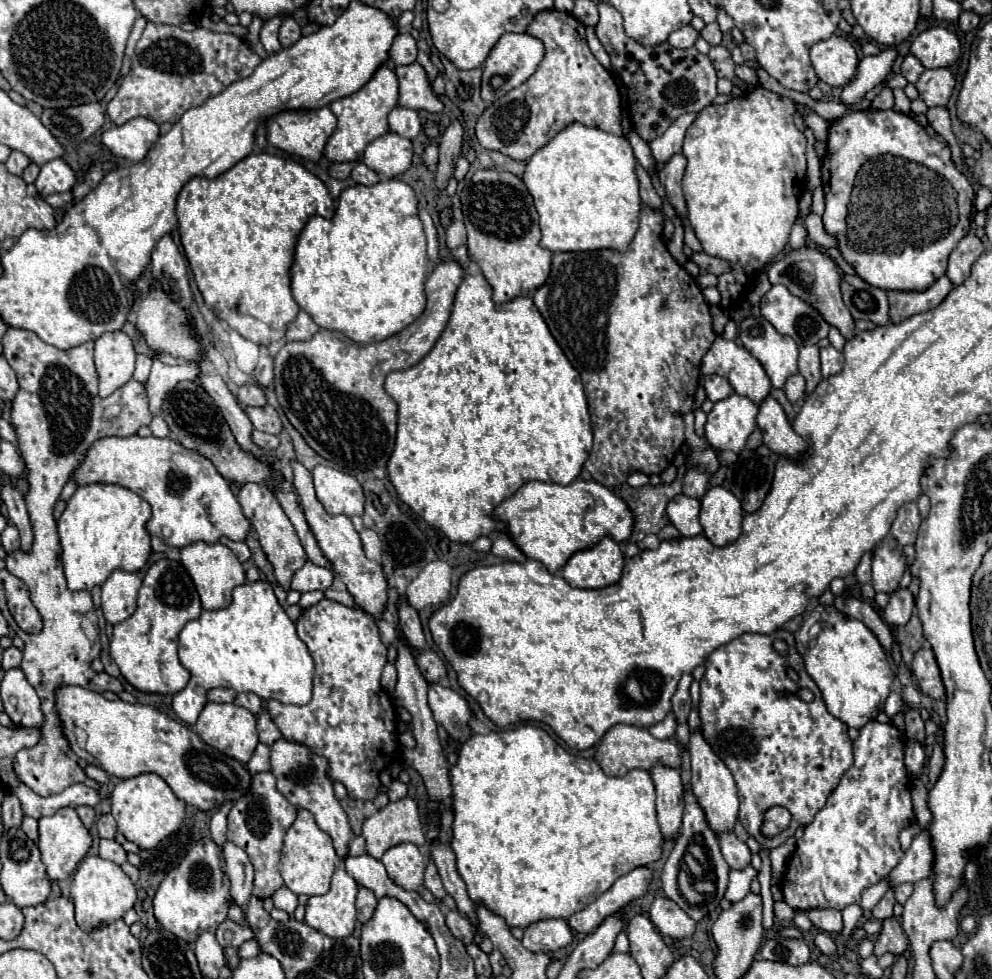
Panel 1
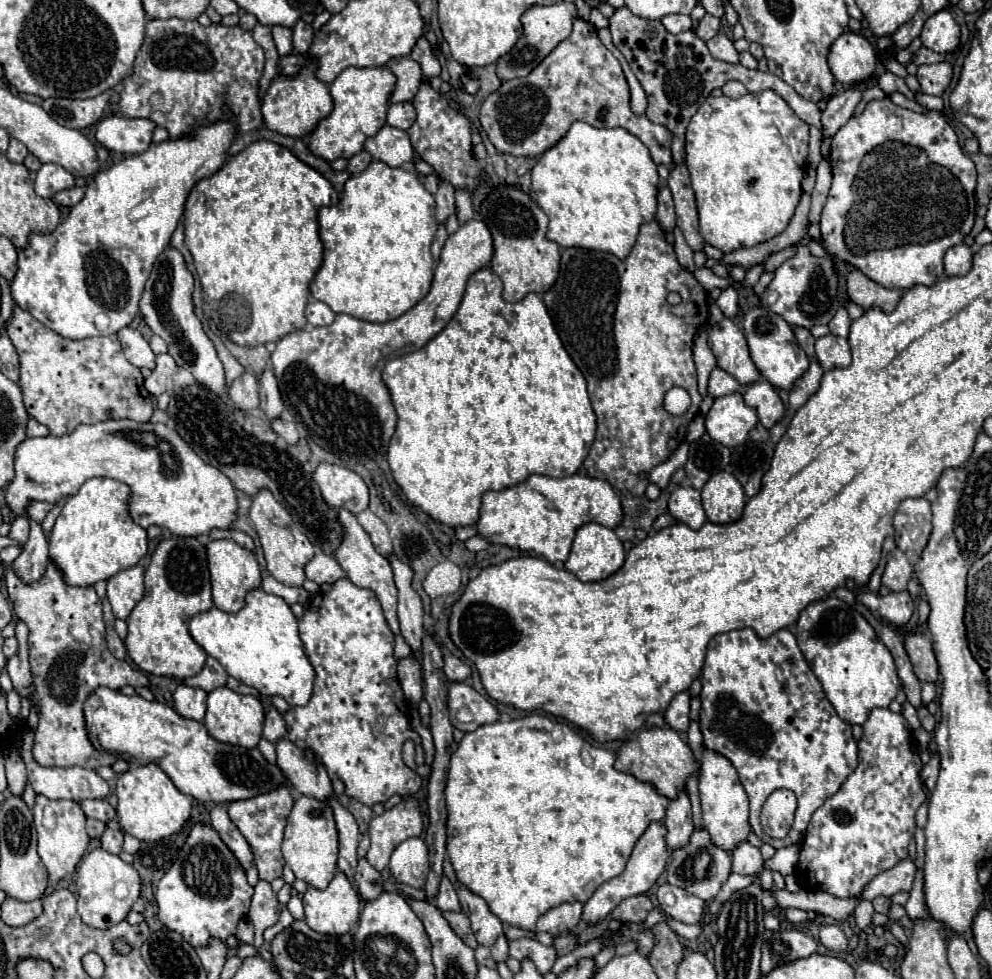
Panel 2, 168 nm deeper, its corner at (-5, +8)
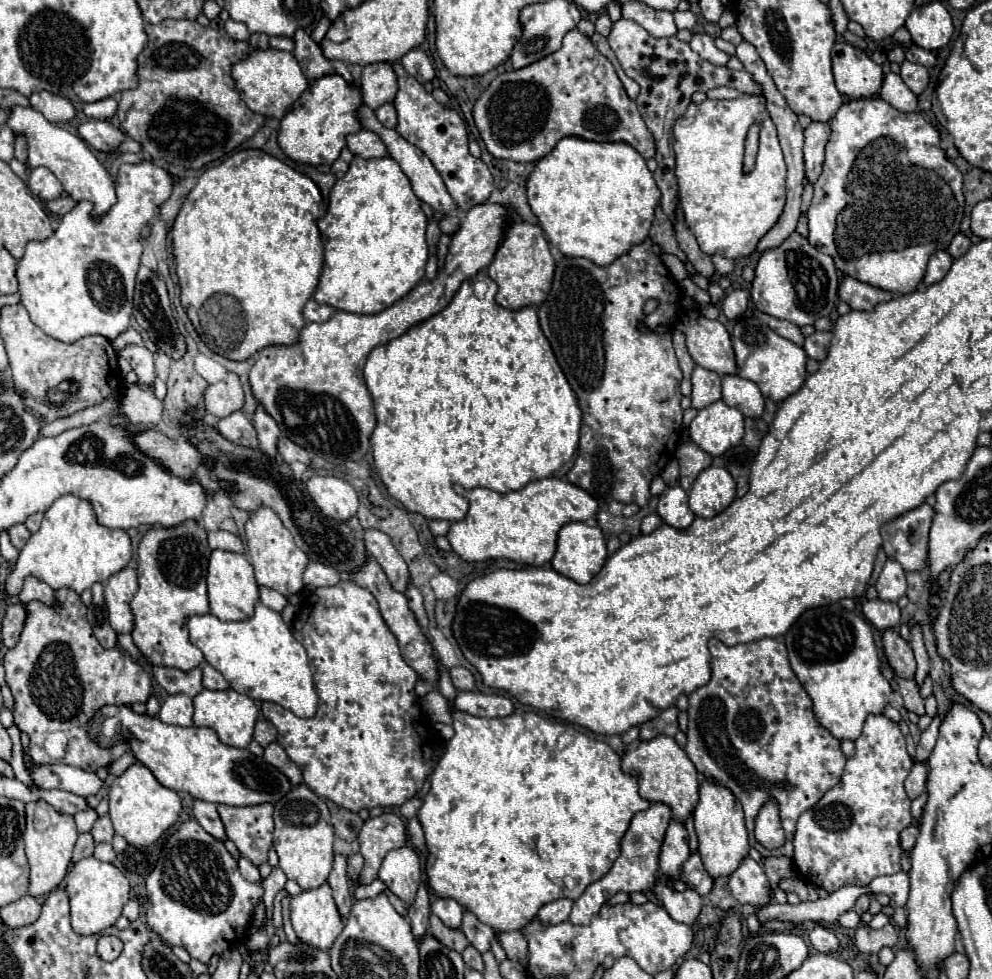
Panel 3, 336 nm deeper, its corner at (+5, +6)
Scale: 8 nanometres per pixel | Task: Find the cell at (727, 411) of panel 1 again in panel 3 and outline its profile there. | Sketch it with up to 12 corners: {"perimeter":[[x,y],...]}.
{"perimeter":[[715,401],[697,413],[689,435],[717,457],[743,439],[745,417]]}

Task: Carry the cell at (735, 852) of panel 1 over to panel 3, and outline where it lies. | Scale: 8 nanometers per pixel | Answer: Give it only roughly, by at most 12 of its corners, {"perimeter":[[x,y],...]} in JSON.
{"perimeter":[[745,857],[729,875],[739,903],[765,905],[769,881],[759,863]]}

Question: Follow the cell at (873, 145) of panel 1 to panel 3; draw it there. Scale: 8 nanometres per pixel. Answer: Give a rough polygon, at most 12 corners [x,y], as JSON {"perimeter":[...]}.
{"perimeter":[[921,113],[831,119],[807,213],[835,267],[911,293],[963,219]]}

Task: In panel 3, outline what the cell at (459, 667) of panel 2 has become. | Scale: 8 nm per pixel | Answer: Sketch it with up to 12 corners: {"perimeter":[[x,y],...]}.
{"perimeter":[[465,667],[449,673],[457,691],[471,691],[475,679]]}

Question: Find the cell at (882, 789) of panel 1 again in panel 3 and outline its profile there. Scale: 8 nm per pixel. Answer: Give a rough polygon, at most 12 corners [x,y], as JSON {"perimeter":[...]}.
{"perimeter":[[869,715],[841,781],[799,817],[797,873],[827,893],[899,871],[913,759]]}

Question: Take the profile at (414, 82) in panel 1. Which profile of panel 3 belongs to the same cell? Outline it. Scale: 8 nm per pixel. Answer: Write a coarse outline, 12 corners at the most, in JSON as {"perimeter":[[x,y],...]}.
{"perimeter":[[371,63],[361,75],[363,103],[393,103],[397,75],[391,63]]}

